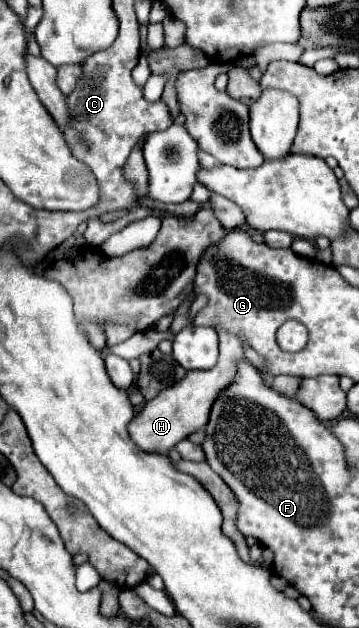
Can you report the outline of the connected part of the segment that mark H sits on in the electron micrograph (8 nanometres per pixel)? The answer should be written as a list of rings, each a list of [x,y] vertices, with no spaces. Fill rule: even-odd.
[[[217,326],[217,336],[219,336],[219,362],[211,370],[191,370],[185,374],[185,378],[157,394],[153,400],[145,402],[143,408],[135,414],[133,422],[127,424],[129,438],[137,442],[137,446],[145,452],[151,454],[167,454],[177,442],[187,438],[191,432],[199,430],[205,426],[209,420],[209,406],[213,404],[213,398],[231,382],[235,374],[237,362],[243,358],[243,348],[241,340],[233,334],[227,332],[225,328]]]

